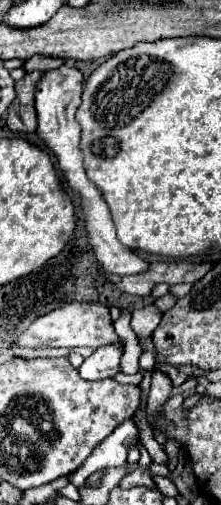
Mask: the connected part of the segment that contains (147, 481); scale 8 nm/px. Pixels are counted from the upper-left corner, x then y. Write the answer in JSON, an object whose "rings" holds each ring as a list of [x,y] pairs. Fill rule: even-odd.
{"rings":[[[138,439],[136,446],[141,454],[141,458],[138,462],[138,468],[134,472],[126,475],[120,481],[119,485],[124,488],[144,486],[153,489],[156,486],[149,472],[149,467],[152,463],[151,458],[147,450],[144,448],[143,444],[141,443],[140,439]]]}

